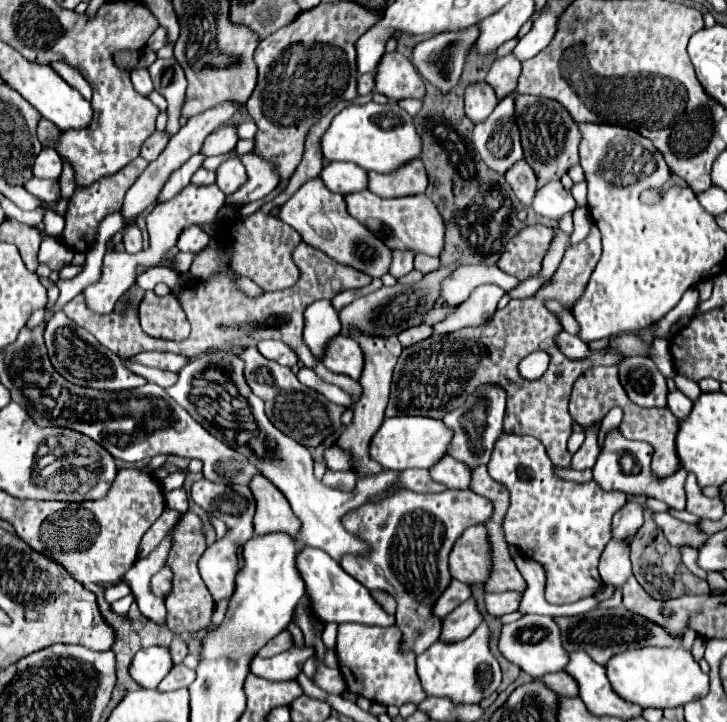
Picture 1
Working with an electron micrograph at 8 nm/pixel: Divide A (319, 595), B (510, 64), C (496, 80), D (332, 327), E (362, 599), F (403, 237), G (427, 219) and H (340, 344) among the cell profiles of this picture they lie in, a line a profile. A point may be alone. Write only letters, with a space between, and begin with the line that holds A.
A E
B C
D
F G
H

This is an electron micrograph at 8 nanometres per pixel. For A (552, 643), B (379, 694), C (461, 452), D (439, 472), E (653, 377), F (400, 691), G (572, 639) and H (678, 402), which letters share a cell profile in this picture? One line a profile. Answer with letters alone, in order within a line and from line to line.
A
B F
C
D
E
G
H

